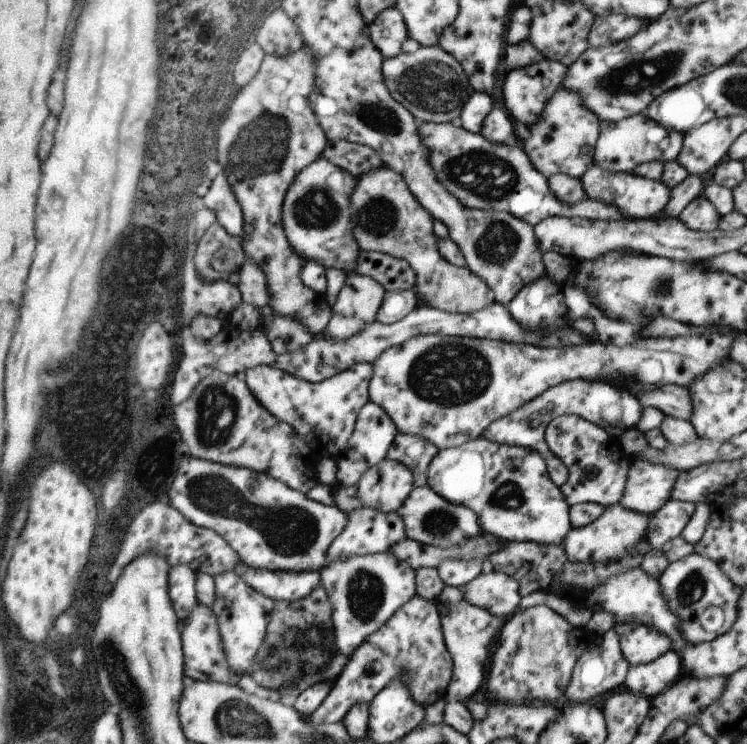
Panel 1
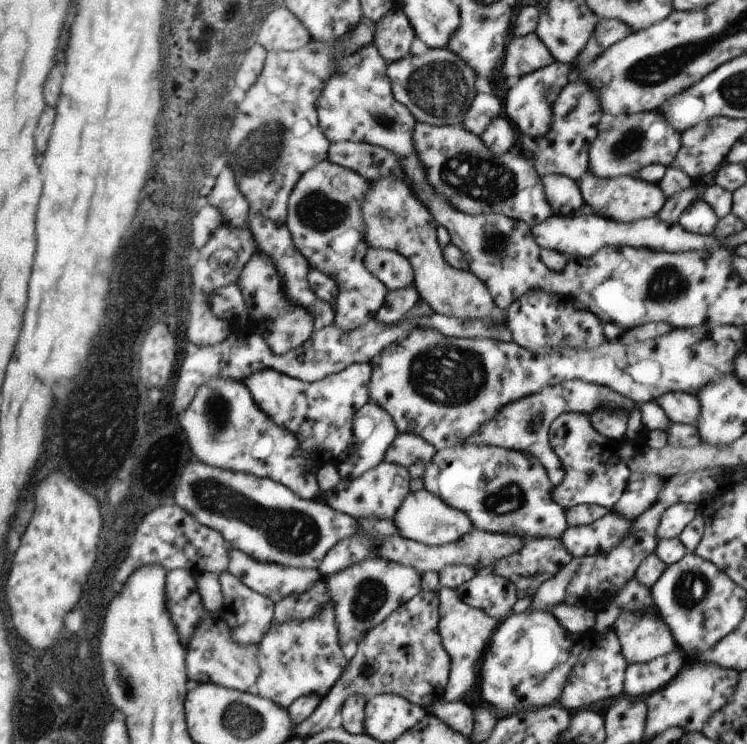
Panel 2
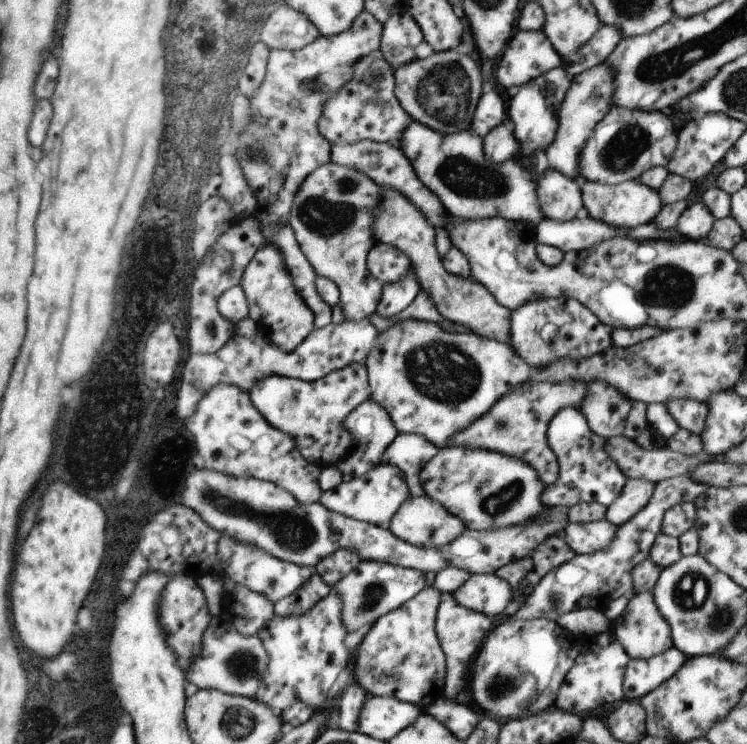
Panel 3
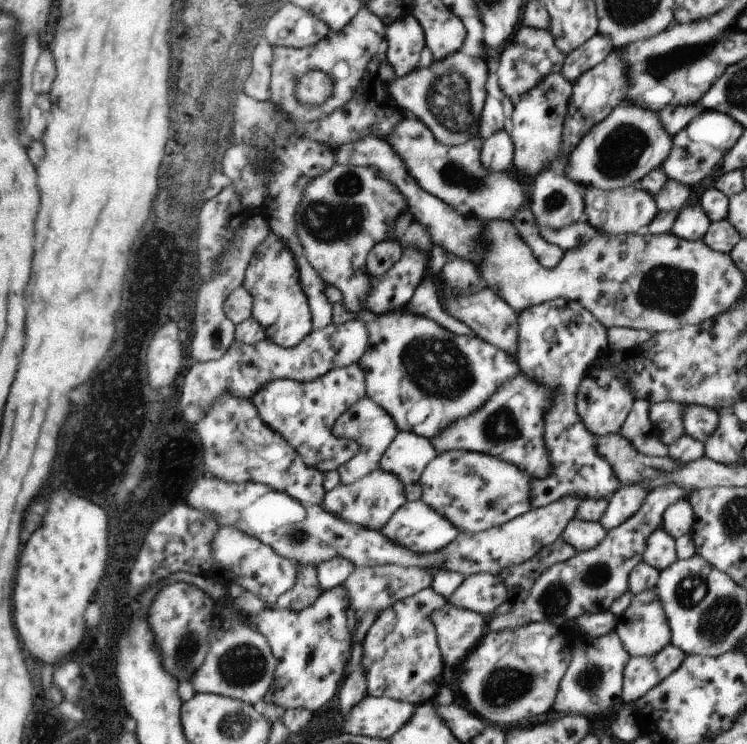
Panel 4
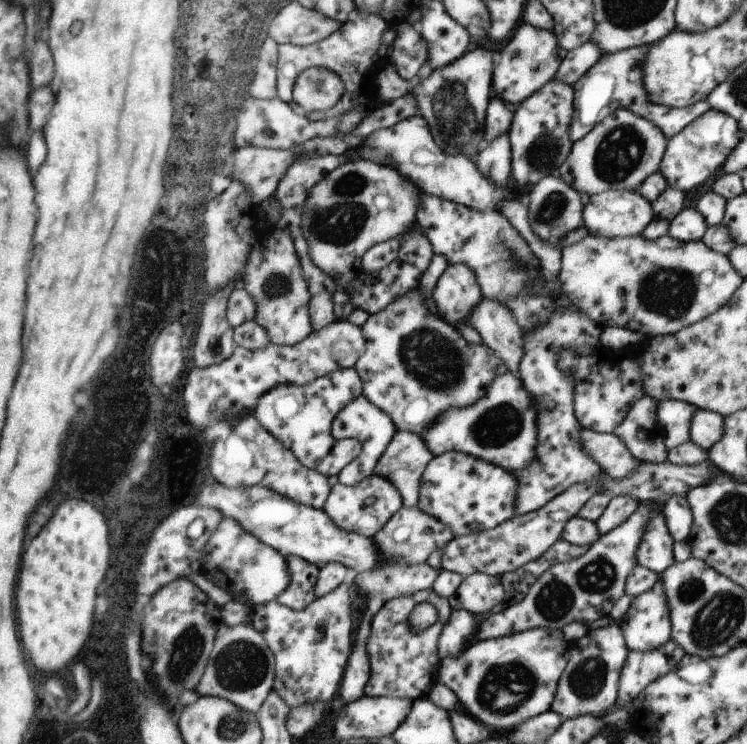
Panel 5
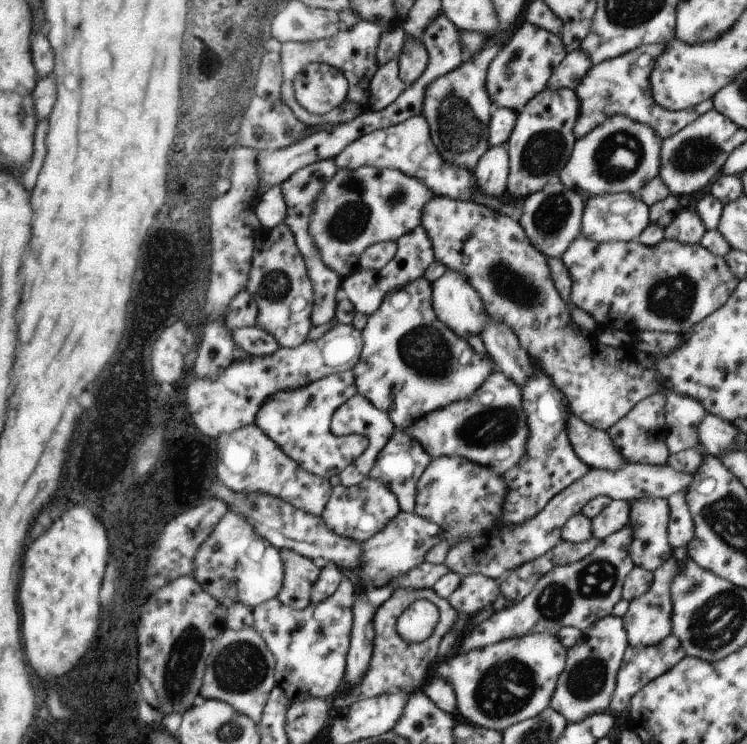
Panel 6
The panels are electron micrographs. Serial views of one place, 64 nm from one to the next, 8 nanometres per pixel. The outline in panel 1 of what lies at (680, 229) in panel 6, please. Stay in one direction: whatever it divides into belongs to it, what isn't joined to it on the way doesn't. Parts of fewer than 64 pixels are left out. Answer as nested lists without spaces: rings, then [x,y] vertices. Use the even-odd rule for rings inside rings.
[[[699,194],[695,200],[691,200],[681,214],[677,216],[689,230],[693,232],[715,232],[721,222],[721,214],[715,210],[713,202],[709,202],[703,194]]]

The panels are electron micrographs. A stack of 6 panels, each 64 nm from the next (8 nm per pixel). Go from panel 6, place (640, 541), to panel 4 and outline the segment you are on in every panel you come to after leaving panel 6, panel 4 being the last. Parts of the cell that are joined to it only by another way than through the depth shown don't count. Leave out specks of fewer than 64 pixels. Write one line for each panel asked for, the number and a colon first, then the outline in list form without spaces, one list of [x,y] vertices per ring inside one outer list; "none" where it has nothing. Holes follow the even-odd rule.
4: [[[657,528],[647,542],[645,554],[643,554],[643,562],[657,568],[657,570],[665,570],[671,564],[675,564],[677,558],[677,542],[673,536],[669,536],[663,528]]]
5: [[[657,512],[649,518],[649,522],[643,530],[643,536],[641,536],[641,542],[637,548],[637,564],[661,574],[669,566],[675,564],[673,546],[675,546],[675,542],[669,536],[665,516],[661,512]]]

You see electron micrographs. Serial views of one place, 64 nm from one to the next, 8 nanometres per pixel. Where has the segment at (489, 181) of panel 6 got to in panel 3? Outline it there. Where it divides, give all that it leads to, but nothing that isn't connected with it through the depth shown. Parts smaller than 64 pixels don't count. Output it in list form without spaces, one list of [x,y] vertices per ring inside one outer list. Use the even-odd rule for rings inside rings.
[[[501,122],[499,126],[491,128],[483,136],[483,148],[485,148],[485,154],[489,156],[489,160],[493,160],[495,164],[501,164],[509,158],[515,158],[515,152],[519,148],[519,140]]]

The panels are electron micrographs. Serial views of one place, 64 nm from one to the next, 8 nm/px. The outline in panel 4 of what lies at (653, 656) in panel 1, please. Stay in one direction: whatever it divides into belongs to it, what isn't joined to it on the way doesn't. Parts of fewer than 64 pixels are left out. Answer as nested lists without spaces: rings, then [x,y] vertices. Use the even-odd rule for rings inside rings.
[[[645,590],[631,598],[631,604],[625,608],[621,616],[615,616],[615,628],[617,636],[623,642],[623,648],[629,652],[631,658],[649,658],[657,656],[665,646],[671,644],[671,626],[665,616],[665,610],[661,606],[661,600],[657,598],[657,590]]]

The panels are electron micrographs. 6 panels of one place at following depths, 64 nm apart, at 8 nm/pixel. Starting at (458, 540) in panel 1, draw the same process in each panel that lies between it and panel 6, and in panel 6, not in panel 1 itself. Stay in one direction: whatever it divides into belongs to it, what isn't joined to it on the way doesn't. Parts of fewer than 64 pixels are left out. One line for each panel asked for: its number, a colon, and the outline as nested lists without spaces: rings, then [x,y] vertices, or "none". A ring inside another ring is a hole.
2: [[[411,490],[409,496],[405,498],[405,502],[401,504],[401,508],[397,510],[397,514],[393,516],[393,520],[399,528],[401,538],[413,540],[419,544],[427,544],[427,546],[447,546],[475,530],[469,514],[453,510],[449,504],[445,504],[439,496],[431,494],[429,490],[419,490],[419,492]]]
3: [[[423,494],[423,496],[415,496],[415,498],[409,496],[403,502],[403,506],[393,516],[389,530],[397,538],[401,538],[409,544],[415,544],[415,546],[421,546],[421,548],[441,548],[441,546],[447,546],[453,540],[457,540],[457,536],[461,536],[467,530],[467,524],[465,524],[463,518],[447,512],[447,508],[443,508],[441,502],[435,502],[433,498]]]
4: [[[421,498],[417,502],[405,502],[395,514],[393,518],[385,524],[385,528],[381,528],[379,532],[383,532],[387,538],[391,538],[393,542],[415,550],[417,554],[431,554],[441,550],[443,546],[447,546],[449,542],[453,542],[459,534],[459,528],[453,526],[451,520],[447,520],[445,516],[441,516],[437,510],[433,510],[431,506],[427,506]]]
5: [[[401,506],[391,516],[391,520],[375,534],[375,540],[379,542],[379,546],[385,550],[385,554],[389,554],[387,564],[399,564],[399,566],[425,564],[433,552],[439,552],[441,548],[445,548],[453,538],[455,538],[455,534],[447,524],[439,522],[435,516],[425,514],[417,506],[413,506],[413,508]]]
6: [[[397,512],[397,516],[381,530],[377,532],[371,540],[363,542],[363,550],[365,550],[365,568],[359,570],[359,578],[361,578],[361,588],[363,594],[359,598],[355,598],[355,606],[353,606],[353,626],[351,626],[351,640],[349,640],[349,652],[347,652],[347,664],[345,664],[345,676],[341,682],[341,688],[351,692],[355,688],[361,686],[363,676],[367,672],[369,660],[371,660],[371,650],[373,650],[373,638],[375,638],[375,630],[373,630],[373,616],[375,610],[369,606],[367,602],[367,592],[369,588],[383,588],[387,582],[391,582],[393,578],[409,572],[411,568],[419,566],[425,562],[425,554],[429,550],[433,550],[433,546],[437,546],[439,542],[449,540],[449,536],[441,530],[439,524],[415,514],[415,512]]]

